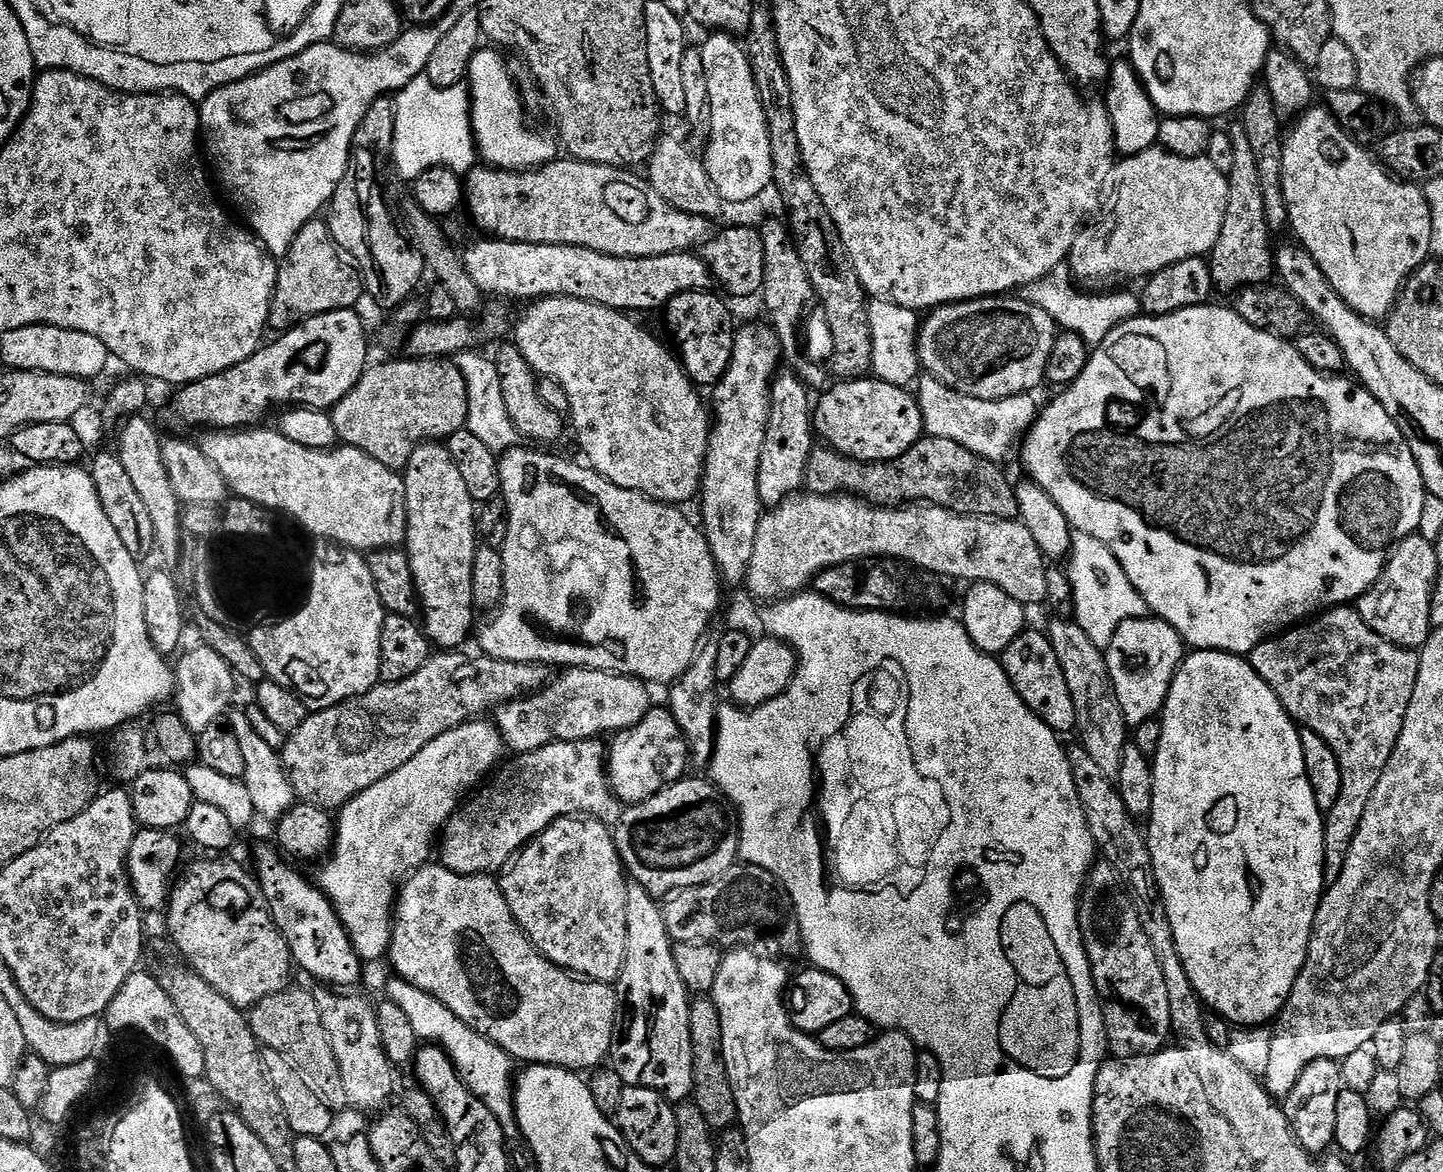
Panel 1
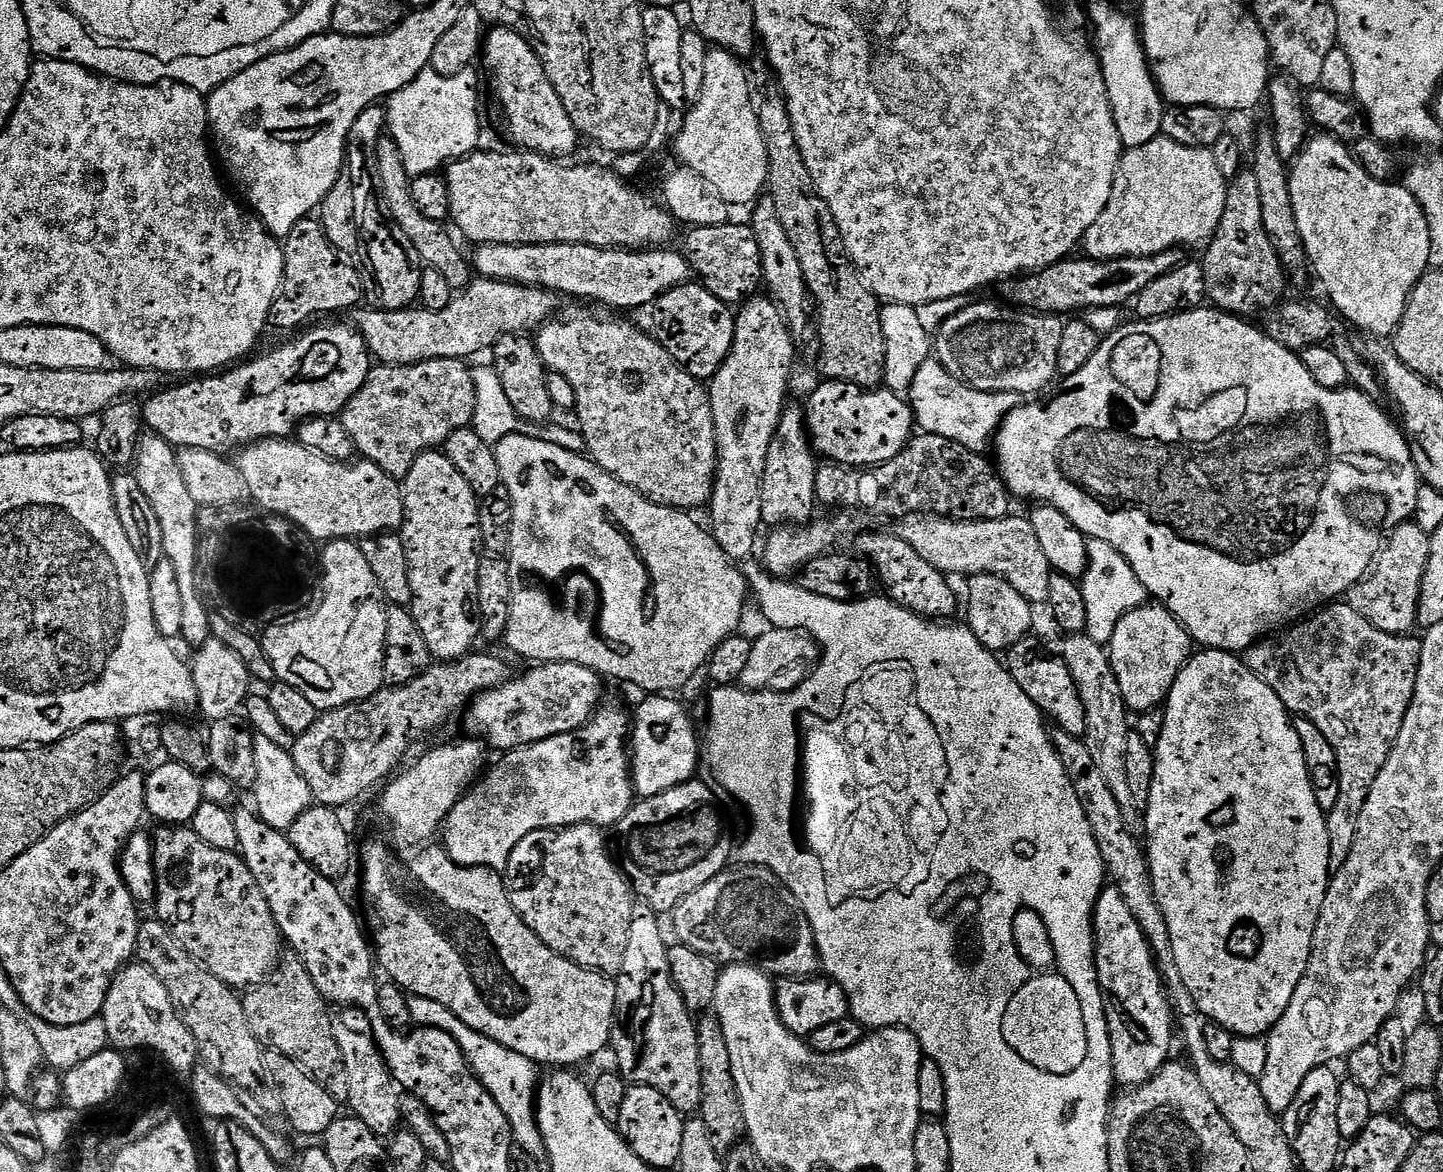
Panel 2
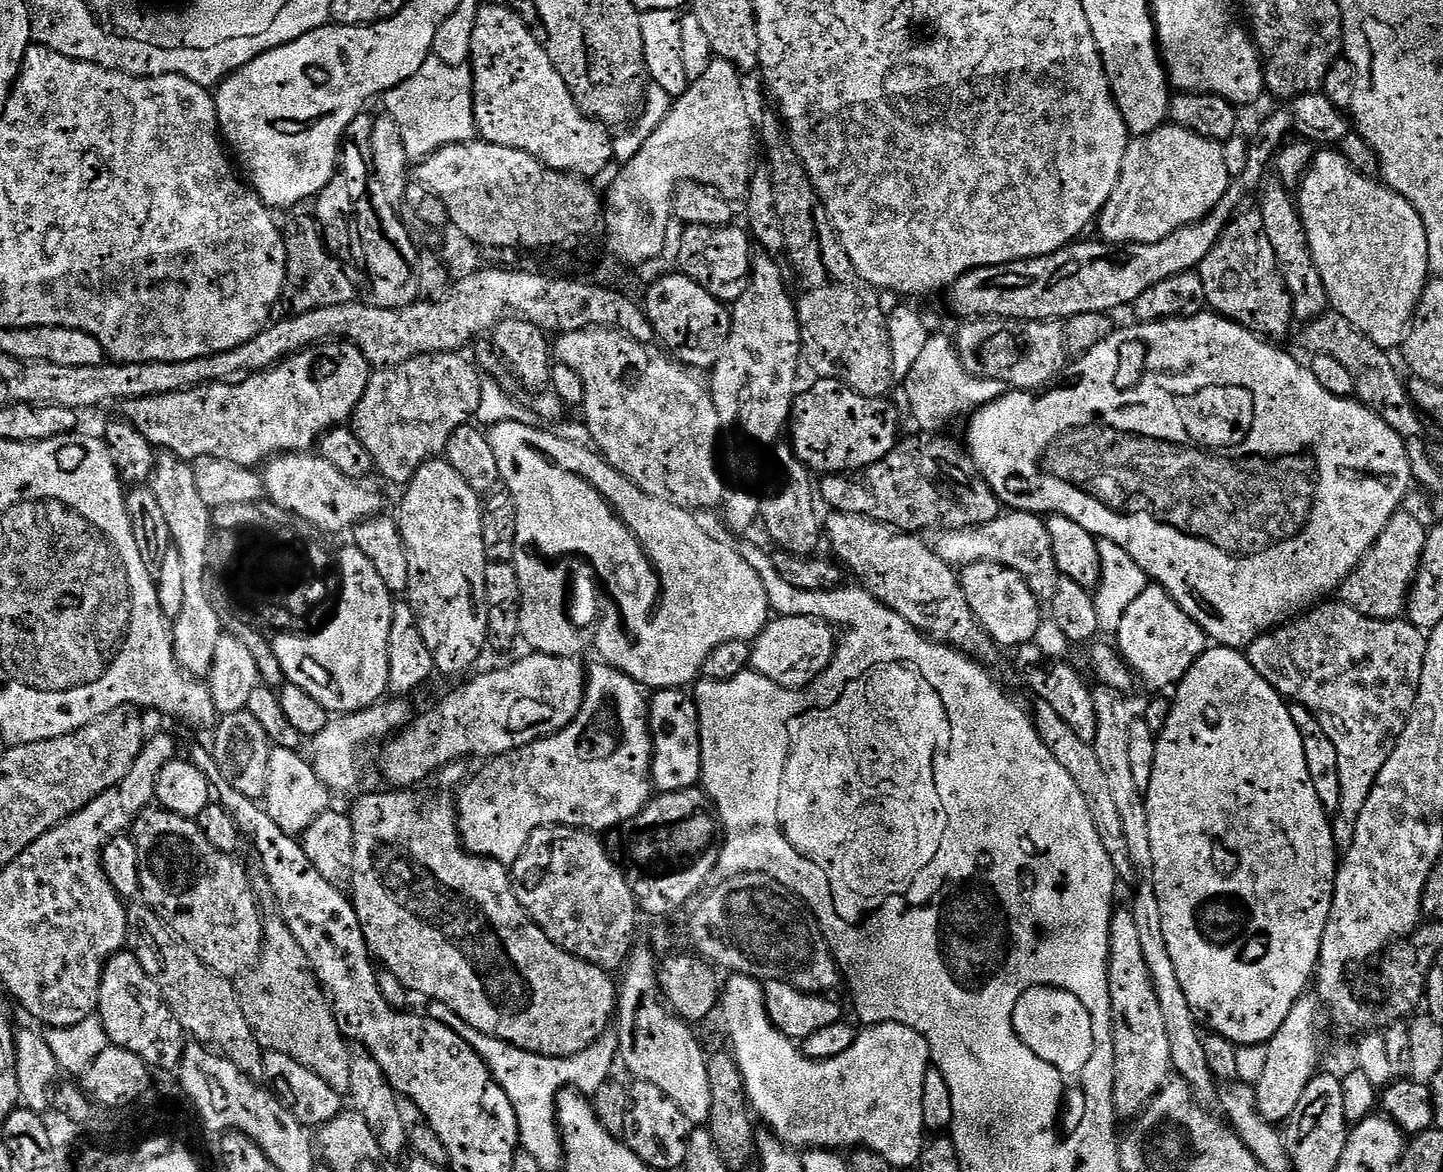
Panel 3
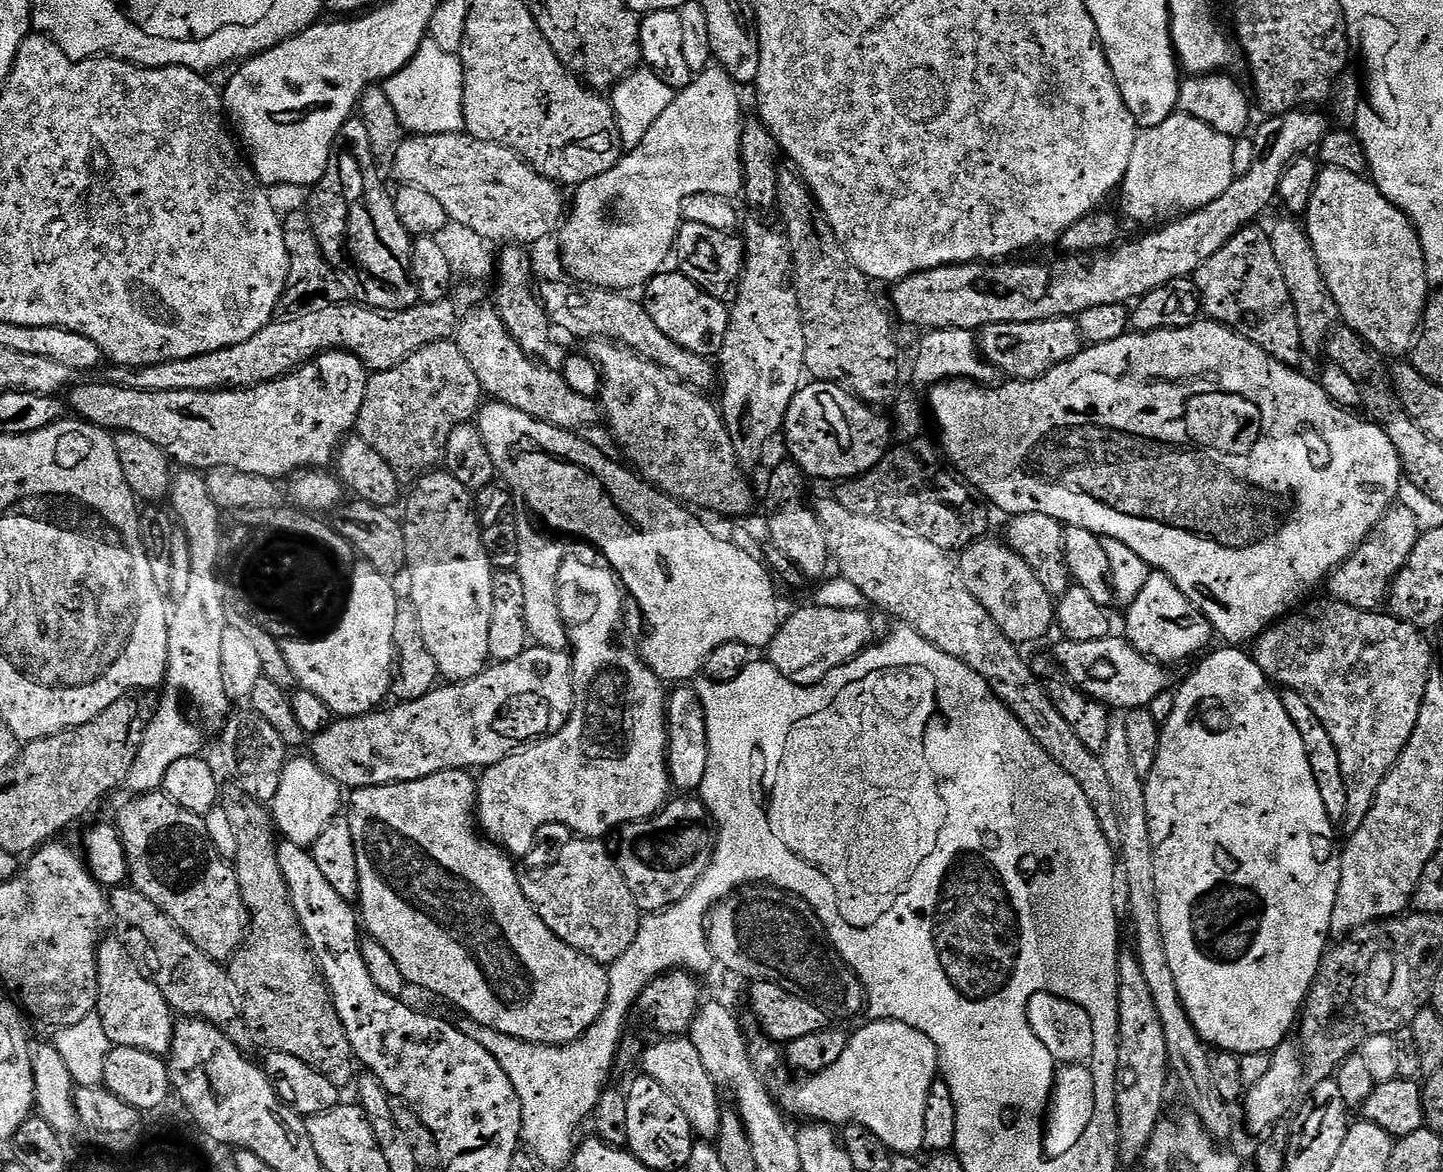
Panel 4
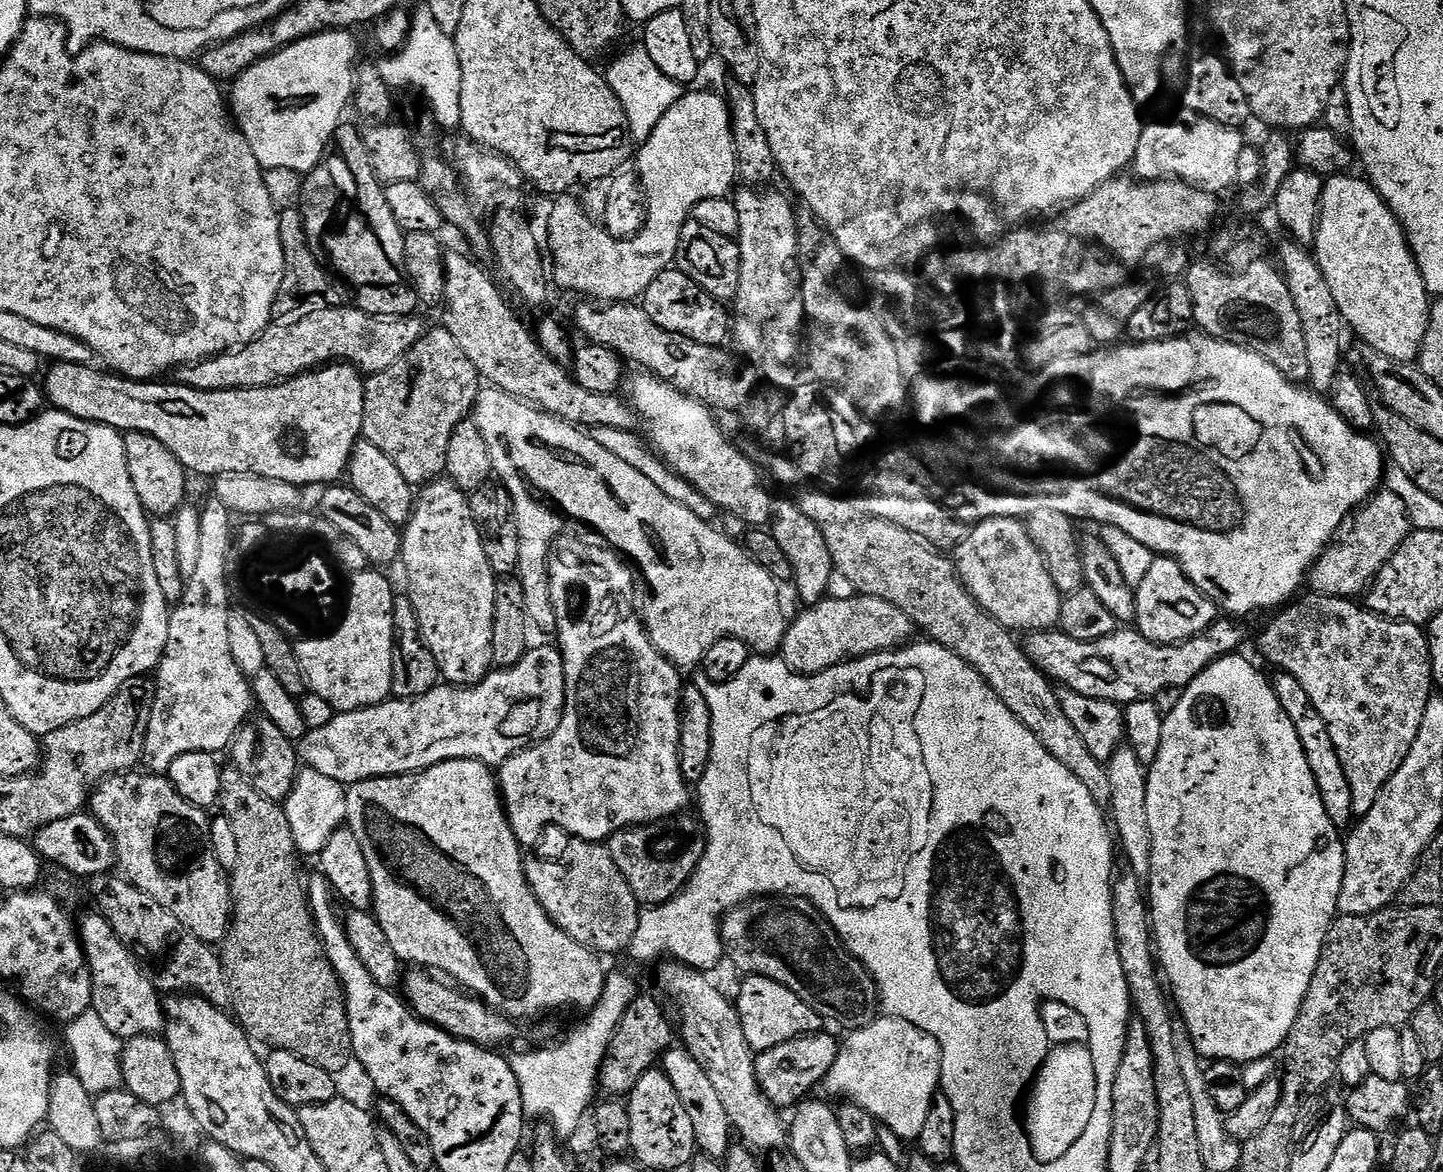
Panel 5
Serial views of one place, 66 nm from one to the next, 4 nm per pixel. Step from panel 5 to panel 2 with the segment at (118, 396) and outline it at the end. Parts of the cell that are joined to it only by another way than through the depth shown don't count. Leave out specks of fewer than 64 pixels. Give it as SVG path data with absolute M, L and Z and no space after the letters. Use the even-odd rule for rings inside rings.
M332 324L329 328L311 328L304 330L309 332L301 331L297 340L257 360L249 359L223 374L192 378L189 384L180 384L177 388L149 395L142 404L142 420L147 431L177 450L201 448L202 451L228 454L226 452L231 448L240 450L249 444L259 444L262 440L283 440L291 437L305 420L332 418L343 412L350 398L362 390L364 379L374 367L373 357L365 348L359 333L351 327L348 329L342 324Z

